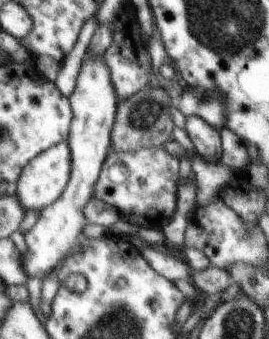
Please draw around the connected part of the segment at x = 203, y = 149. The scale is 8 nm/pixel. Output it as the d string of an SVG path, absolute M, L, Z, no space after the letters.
M188 115L185 117L184 131L202 159L215 164L219 162L223 150L218 130L208 125L204 119Z

